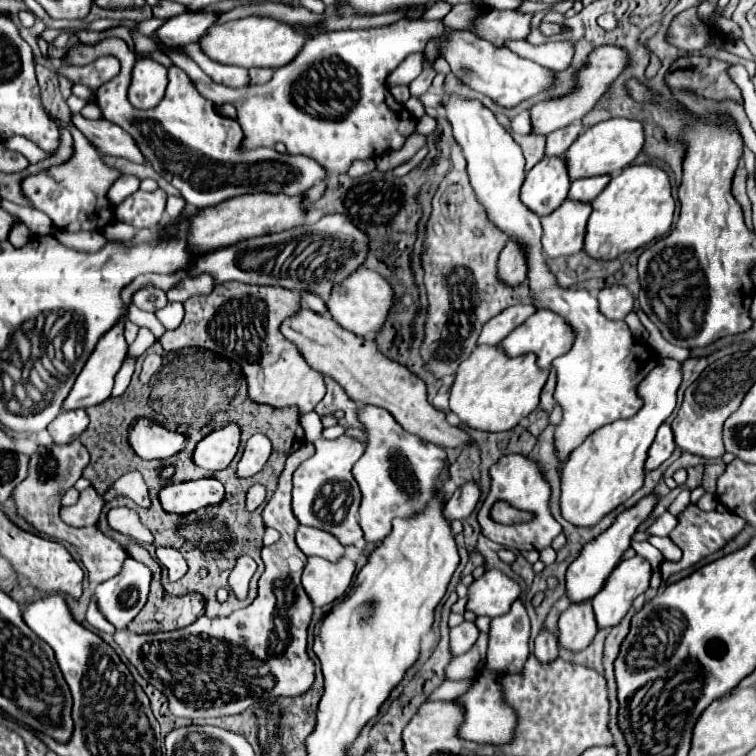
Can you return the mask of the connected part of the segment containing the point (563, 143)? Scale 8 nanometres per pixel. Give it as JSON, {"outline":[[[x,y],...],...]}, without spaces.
{"outline":[[[577,121],[573,125],[567,125],[563,129],[549,133],[547,135],[547,155],[561,157],[571,147],[571,143],[581,135],[581,131],[583,131],[583,125]]]}

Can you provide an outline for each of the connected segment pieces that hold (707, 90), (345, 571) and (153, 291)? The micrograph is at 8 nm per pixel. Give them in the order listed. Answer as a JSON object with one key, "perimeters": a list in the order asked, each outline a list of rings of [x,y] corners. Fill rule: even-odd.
{"perimeters":[[[[687,55],[671,63],[671,67],[665,73],[665,85],[669,89],[689,91],[713,101],[733,99],[737,103],[743,103],[739,87],[731,81],[727,73],[729,67],[731,63],[727,61],[701,55]]],[[[309,557],[303,571],[303,587],[313,599],[315,607],[323,607],[343,597],[351,587],[355,575],[355,563],[349,557],[341,557],[329,563],[321,557]]],[[[147,283],[145,287],[141,287],[141,289],[135,291],[131,303],[137,305],[139,309],[143,309],[143,311],[157,311],[157,309],[161,309],[161,307],[167,305],[167,295],[159,287]]]]}

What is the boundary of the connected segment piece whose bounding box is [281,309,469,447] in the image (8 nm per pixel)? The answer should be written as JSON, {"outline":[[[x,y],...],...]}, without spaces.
{"outline":[[[301,309],[295,317],[287,319],[281,325],[281,333],[297,345],[301,355],[315,371],[333,377],[355,403],[387,409],[407,433],[413,433],[419,439],[439,447],[461,447],[469,443],[469,435],[459,427],[451,427],[445,413],[427,401],[425,383],[405,365],[385,357],[373,339],[359,337],[335,323],[333,317],[317,315],[307,309]]]}

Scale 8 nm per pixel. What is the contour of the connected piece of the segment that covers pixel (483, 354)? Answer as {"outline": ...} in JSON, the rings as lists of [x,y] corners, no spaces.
{"outline":[[[479,345],[457,369],[451,389],[451,411],[461,419],[461,423],[473,429],[509,431],[539,405],[539,393],[547,375],[549,371],[539,371],[533,353],[507,357],[499,345]]]}

